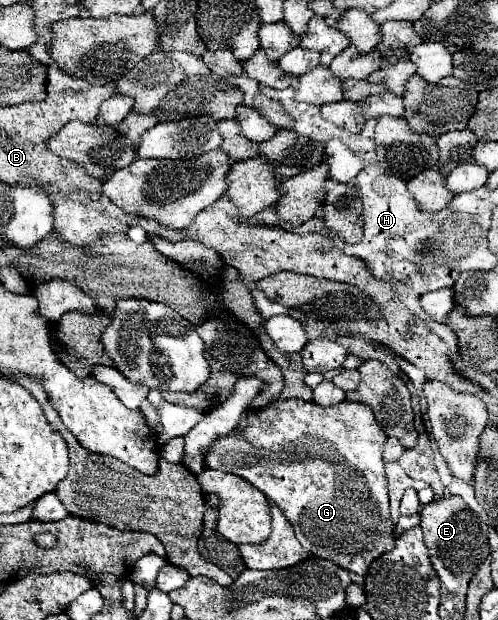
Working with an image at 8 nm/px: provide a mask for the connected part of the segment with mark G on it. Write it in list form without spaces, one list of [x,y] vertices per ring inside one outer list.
[[[285,400],[265,406],[265,410],[251,410],[249,418],[251,424],[243,434],[231,432],[213,446],[205,456],[205,466],[237,474],[257,486],[281,508],[291,522],[297,540],[313,556],[331,560],[337,566],[363,576],[375,558],[393,548],[395,540],[389,516],[387,478],[381,460],[381,448],[387,436],[381,432],[373,410],[365,404],[347,400],[329,408],[305,400]]]

